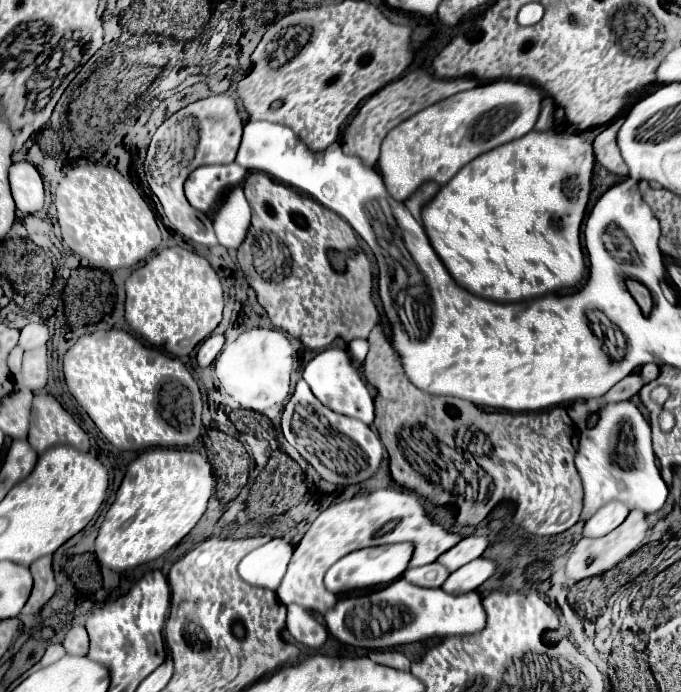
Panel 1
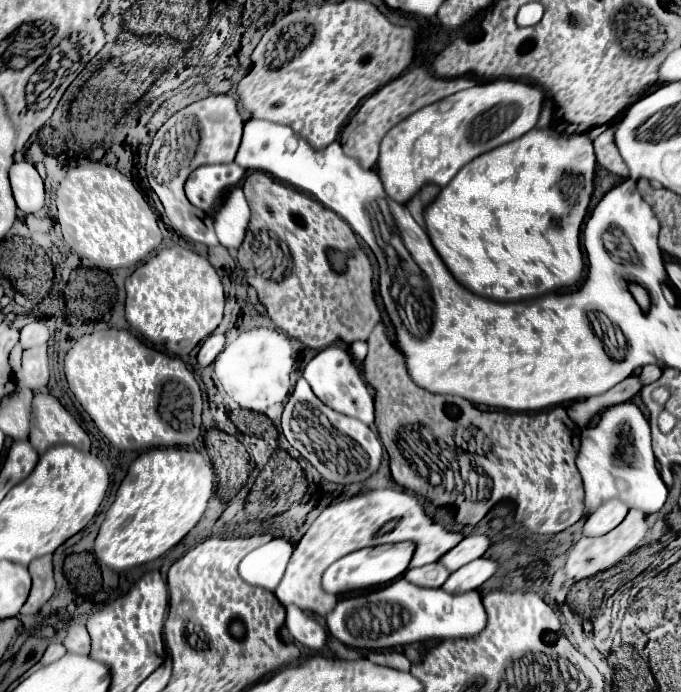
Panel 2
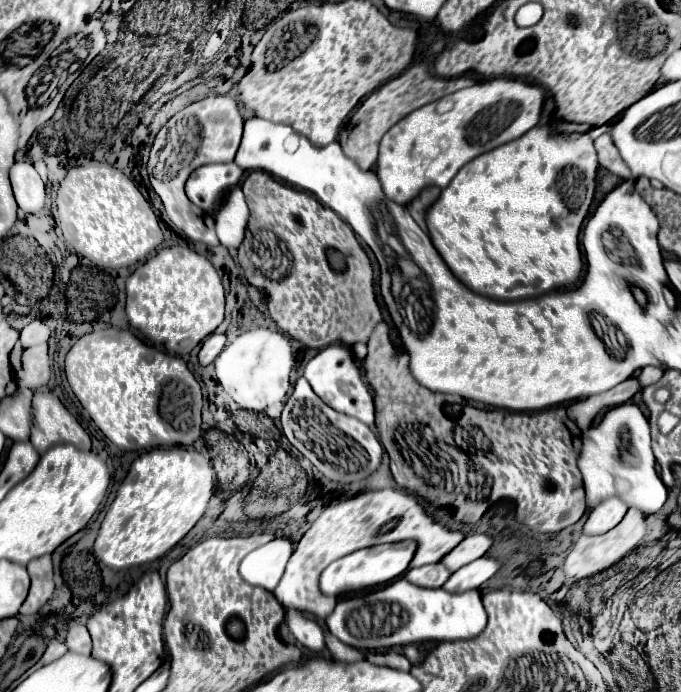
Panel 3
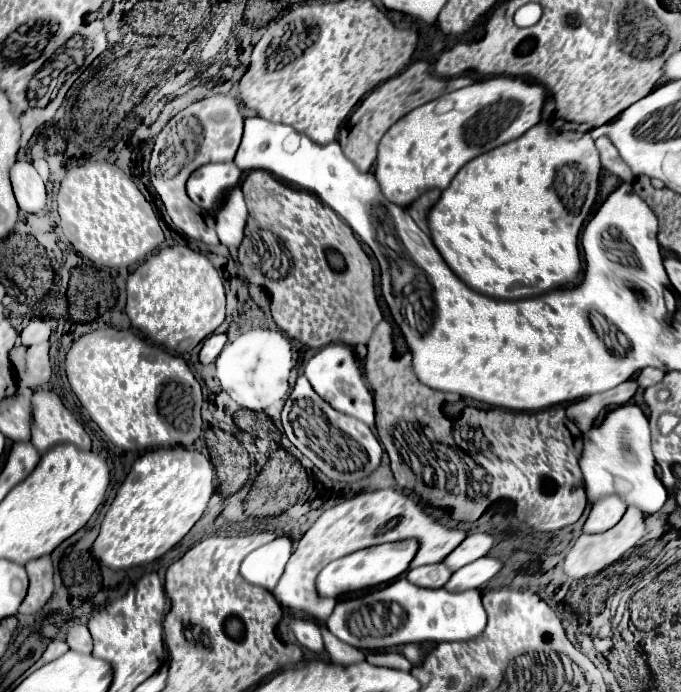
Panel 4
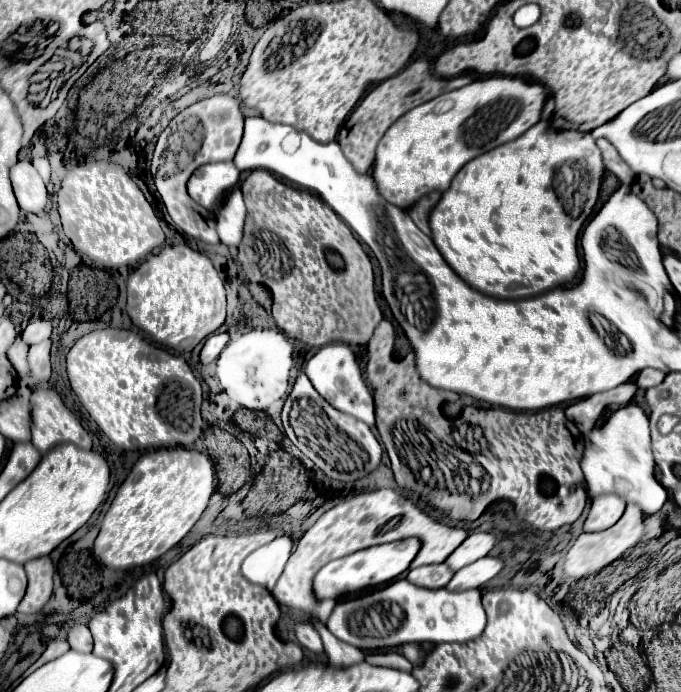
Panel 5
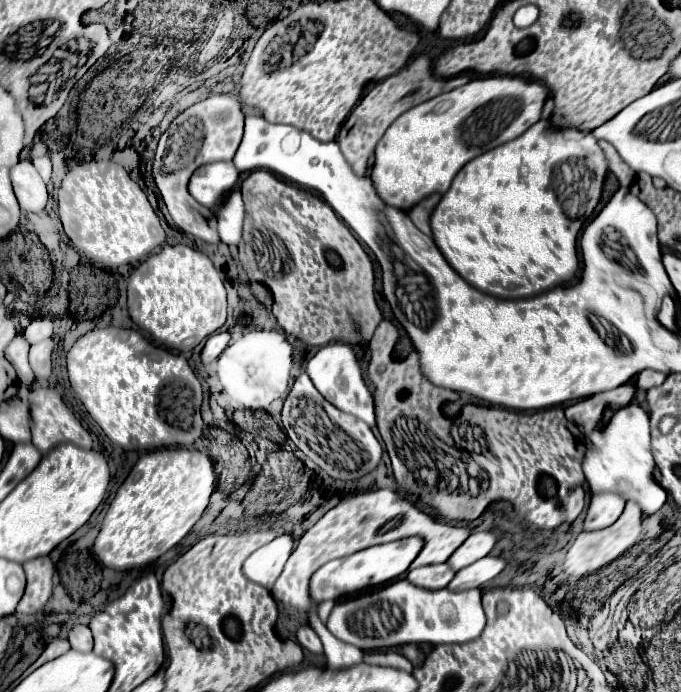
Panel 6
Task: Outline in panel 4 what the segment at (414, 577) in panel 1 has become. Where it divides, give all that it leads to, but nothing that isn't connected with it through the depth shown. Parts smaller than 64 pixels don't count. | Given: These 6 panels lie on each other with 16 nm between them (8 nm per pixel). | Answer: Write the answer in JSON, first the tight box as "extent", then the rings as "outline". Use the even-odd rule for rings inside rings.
{"extent":[406,562,452,588],"outline":[[[440,562],[440,564],[408,570],[406,580],[416,586],[424,586],[424,588],[442,588],[450,576],[452,576],[452,572]]]}

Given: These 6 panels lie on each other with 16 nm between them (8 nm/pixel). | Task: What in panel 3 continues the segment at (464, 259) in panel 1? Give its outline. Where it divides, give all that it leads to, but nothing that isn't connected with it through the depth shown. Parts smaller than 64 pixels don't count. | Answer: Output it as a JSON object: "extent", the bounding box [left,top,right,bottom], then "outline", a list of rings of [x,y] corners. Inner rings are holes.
{"extent":[426,126,598,302],"outline":[[[536,126],[518,140],[474,158],[452,178],[452,182],[440,192],[438,200],[426,210],[426,226],[432,244],[452,274],[466,288],[486,298],[512,302],[572,286],[584,268],[578,234],[594,196],[596,168],[598,160],[592,150],[592,138],[586,134],[552,134],[544,126]],[[564,168],[584,172],[588,188],[584,190],[584,196],[580,196],[578,206],[564,204],[564,198],[556,188],[556,180]]]}

